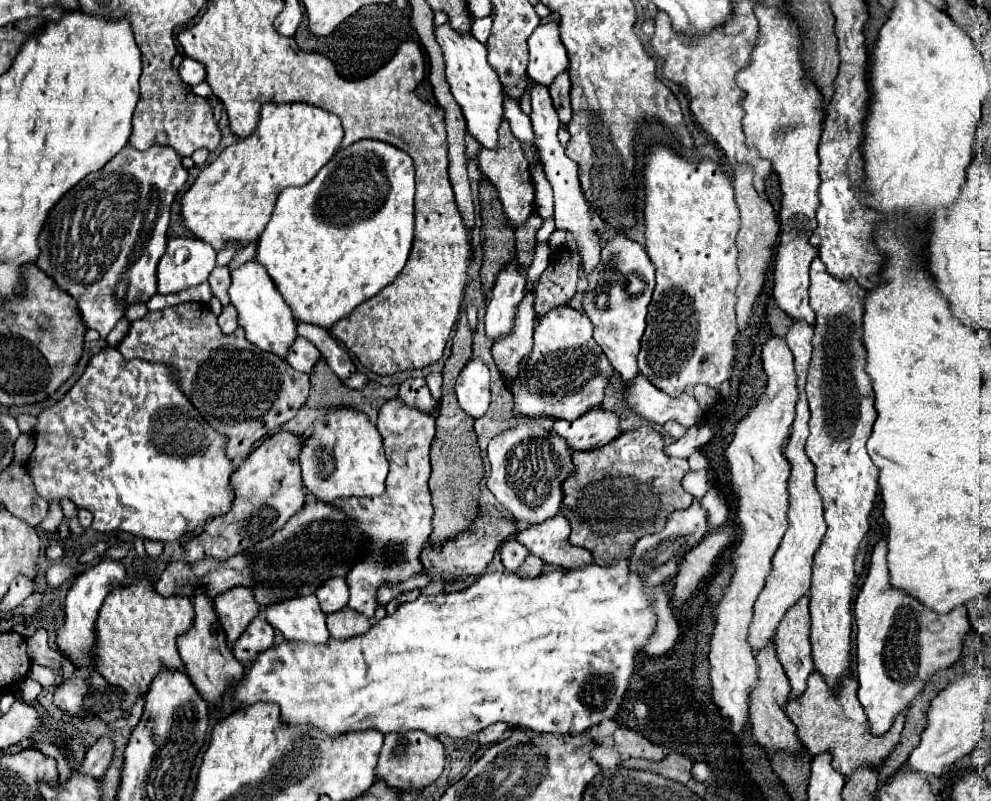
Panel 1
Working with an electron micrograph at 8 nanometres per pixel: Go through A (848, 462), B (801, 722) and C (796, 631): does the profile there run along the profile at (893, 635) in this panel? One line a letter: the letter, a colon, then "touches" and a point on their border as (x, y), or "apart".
A: touches (852, 614)
B: touches (864, 712)
C: apart

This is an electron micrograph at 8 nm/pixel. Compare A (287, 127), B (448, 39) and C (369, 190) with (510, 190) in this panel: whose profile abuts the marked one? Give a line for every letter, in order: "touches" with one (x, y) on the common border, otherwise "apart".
A: apart
B: touches (496, 138)
C: apart

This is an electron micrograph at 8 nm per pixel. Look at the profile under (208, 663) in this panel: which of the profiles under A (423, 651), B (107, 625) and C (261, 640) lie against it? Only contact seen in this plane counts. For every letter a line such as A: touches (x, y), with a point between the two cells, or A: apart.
A: touches (239, 679)
B: touches (185, 632)
C: touches (236, 658)

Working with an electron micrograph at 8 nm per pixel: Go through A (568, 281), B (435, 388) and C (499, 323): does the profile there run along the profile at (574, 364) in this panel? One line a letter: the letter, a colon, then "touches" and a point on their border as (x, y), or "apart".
A: touches (551, 309)
B: apart
C: apart

